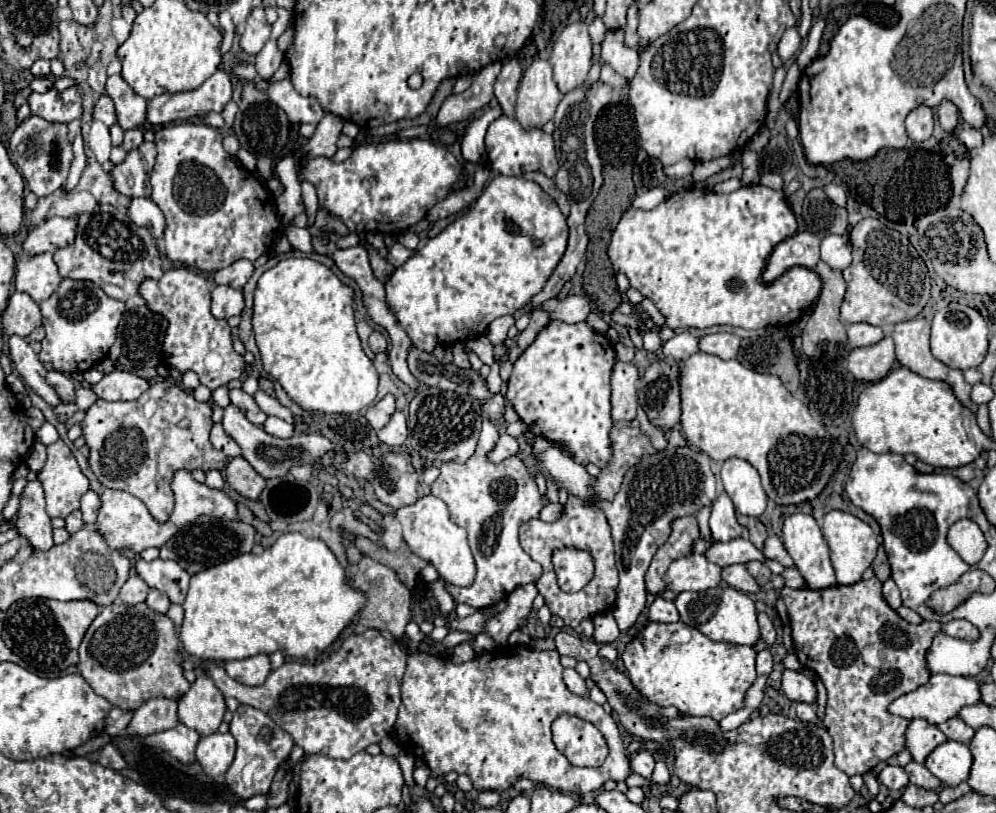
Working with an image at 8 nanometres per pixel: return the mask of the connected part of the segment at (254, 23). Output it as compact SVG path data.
M254 8L246 20L246 28L240 38L240 46L248 54L258 54L268 38L270 38L270 24L266 22L264 8Z

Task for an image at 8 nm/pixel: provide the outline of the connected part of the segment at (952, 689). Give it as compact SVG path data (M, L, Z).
M932 674L930 680L908 692L898 696L896 700L890 702L888 712L894 716L902 716L906 720L914 720L914 718L924 718L930 724L942 724L946 720L950 720L952 716L958 716L958 710L962 706L970 706L974 702L980 702L978 698L978 682L974 678L966 678L966 676L948 676L948 674Z

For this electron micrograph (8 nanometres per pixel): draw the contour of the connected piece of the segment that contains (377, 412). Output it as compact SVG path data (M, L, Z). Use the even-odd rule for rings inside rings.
M386 394L382 400L378 400L374 406L368 408L366 412L366 420L370 422L370 426L374 430L380 430L382 426L386 426L386 422L390 420L390 414L394 414L394 396Z

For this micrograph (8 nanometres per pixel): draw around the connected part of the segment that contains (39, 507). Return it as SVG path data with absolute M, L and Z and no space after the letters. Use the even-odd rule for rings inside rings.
M38 480L28 482L20 496L16 528L20 536L26 536L30 544L38 550L50 550L54 546L52 524L50 516L44 510L44 492Z

